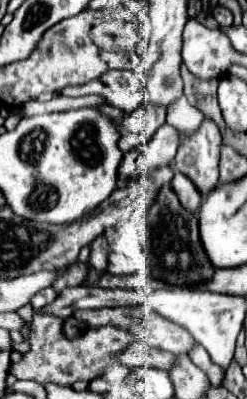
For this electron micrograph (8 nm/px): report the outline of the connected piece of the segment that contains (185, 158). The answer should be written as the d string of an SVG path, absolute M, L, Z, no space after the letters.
M204 117L192 135L186 135L184 131L178 135L180 145L174 159L174 169L192 177L202 195L210 193L210 189L218 183L218 157L222 145L218 125L212 119Z

